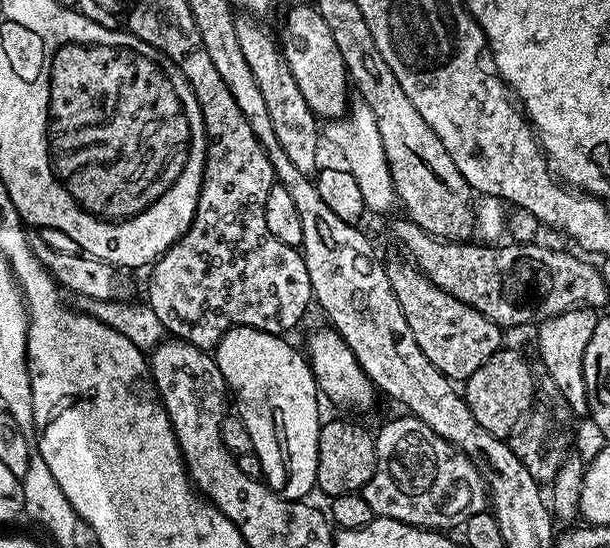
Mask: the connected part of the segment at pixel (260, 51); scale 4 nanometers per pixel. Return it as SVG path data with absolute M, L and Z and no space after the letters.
M245 17L249 19L238 18L235 25L235 34L239 37L239 49L243 49L243 57L247 60L247 65L251 68L251 73L255 73L255 85L259 85L259 93L263 93L263 101L267 101L267 110L271 113L271 125L275 128L275 137L279 137L279 145L283 145L283 153L299 170L307 176L312 176L318 170L317 150L321 143L317 140L317 126L319 120L314 115L313 110L303 101L303 93L299 93L299 85L295 85L295 77L291 73L291 65L287 65L285 52L279 42L278 36L273 35L261 23L256 23L256 18Z

